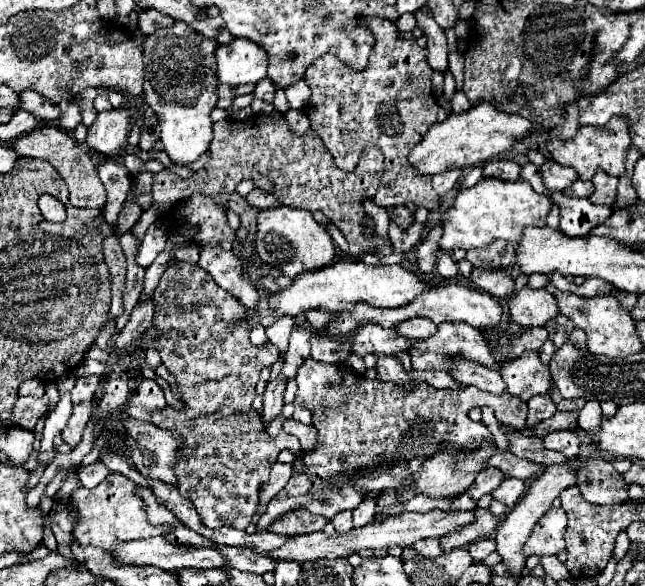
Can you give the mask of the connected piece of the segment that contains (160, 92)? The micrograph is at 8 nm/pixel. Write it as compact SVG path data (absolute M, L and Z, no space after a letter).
M175 20L167 28L159 28L151 36L147 36L145 46L143 46L143 56L145 56L145 102L155 110L159 124L161 124L161 142L165 146L167 156L171 158L173 164L177 166L191 166L211 144L213 132L211 132L211 110L215 108L217 102L217 76L215 76L215 48L217 42L213 38L201 36L195 28L187 26L185 22Z

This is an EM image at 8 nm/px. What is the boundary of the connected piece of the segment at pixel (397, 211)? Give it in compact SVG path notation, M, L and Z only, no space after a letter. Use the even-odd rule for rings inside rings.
M407 206L389 208L389 218L395 220L401 228L409 228L411 226L411 210Z

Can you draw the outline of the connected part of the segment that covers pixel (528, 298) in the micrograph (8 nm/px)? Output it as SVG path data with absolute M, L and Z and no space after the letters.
M523 288L509 302L509 314L519 326L545 326L559 316L559 306L547 288Z

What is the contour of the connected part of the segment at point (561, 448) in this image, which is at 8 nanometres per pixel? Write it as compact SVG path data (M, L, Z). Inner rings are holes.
M557 430L543 438L543 444L547 450L557 450L567 458L581 454L581 440L575 430Z

